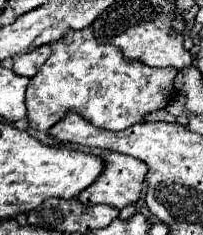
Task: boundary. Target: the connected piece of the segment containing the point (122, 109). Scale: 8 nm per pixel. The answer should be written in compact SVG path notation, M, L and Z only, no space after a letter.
M91 27L71 31L71 35L53 43L51 49L51 59L47 59L27 87L27 119L39 131L49 131L71 109L79 111L97 127L123 131L133 123L141 123L147 113L165 109L175 97L175 69L151 69L143 63L125 63L117 47L101 45L93 39Z

